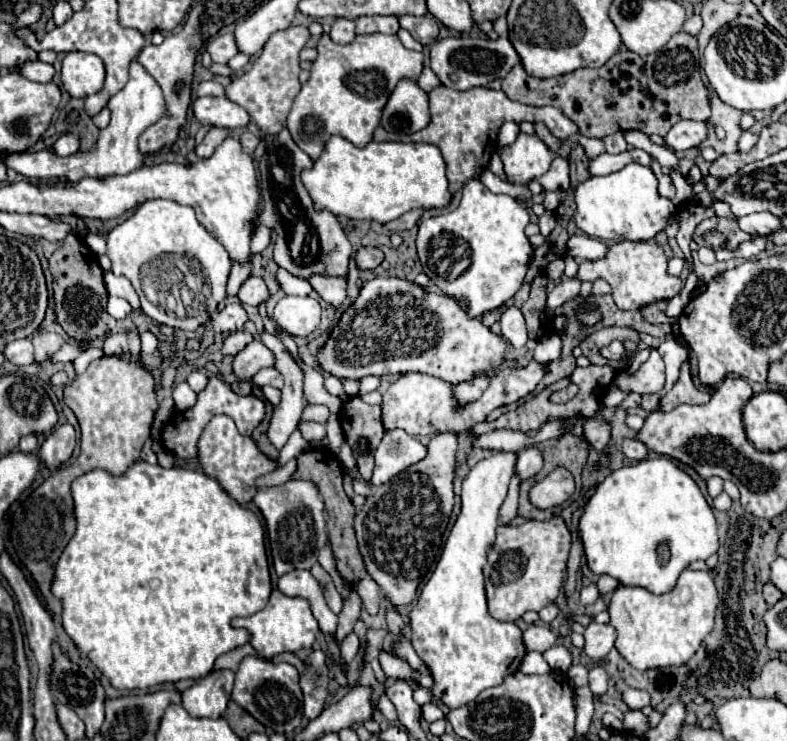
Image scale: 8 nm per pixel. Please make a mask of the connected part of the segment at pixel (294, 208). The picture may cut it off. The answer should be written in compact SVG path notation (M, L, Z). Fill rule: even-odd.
M283 129L275 137L273 145L267 147L265 155L259 161L259 189L261 189L261 203L263 203L263 209L259 213L259 223L273 229L277 237L275 263L281 269L305 281L309 281L313 275L339 277L347 281L353 247L345 237L337 217L329 211L317 211L313 207L313 201L299 177L301 171L309 167L313 167L309 155L305 155L295 145L289 131Z

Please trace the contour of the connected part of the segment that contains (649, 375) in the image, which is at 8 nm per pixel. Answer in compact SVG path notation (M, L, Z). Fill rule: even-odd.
M651 349L651 357L633 373L629 375L626 371L620 372L615 379L617 389L627 393L659 393L665 385L665 363L657 349Z

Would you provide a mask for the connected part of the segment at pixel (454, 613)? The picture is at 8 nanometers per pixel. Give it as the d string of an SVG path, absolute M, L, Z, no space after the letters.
M497 453L479 461L469 471L463 481L461 513L449 533L435 573L409 613L413 647L433 677L433 687L415 689L415 701L419 705L441 703L447 709L463 707L477 699L481 691L501 685L507 675L519 669L525 657L521 629L515 623L497 621L489 615L481 571L495 543L497 515L515 473L515 461L517 453Z

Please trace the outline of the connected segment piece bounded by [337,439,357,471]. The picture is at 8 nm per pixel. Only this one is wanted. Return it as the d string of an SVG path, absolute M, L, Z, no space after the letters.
M343 439L343 445L341 445L341 451L339 451L339 461L341 461L341 465L343 467L347 467L349 471L357 471L357 463L355 463L355 459L353 459L353 453L351 453L351 449L349 449L349 445L345 443L345 439Z

